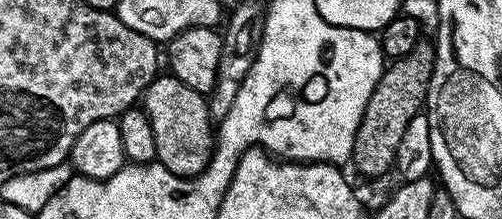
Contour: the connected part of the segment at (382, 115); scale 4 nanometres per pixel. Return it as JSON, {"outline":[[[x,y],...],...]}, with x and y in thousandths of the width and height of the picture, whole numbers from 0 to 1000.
{"outline":[[[841,178],[827,196],[819,251],[793,260],[761,333],[711,584],[699,753],[727,808],[759,808],[791,749],[791,676],[799,648],[811,562],[849,493],[855,452],[855,384],[867,306],[871,228],[865,192]]]}

